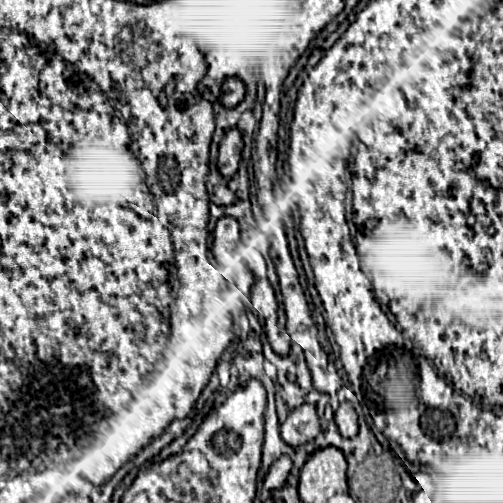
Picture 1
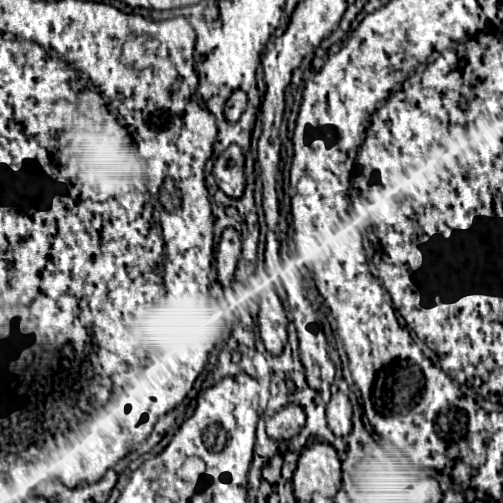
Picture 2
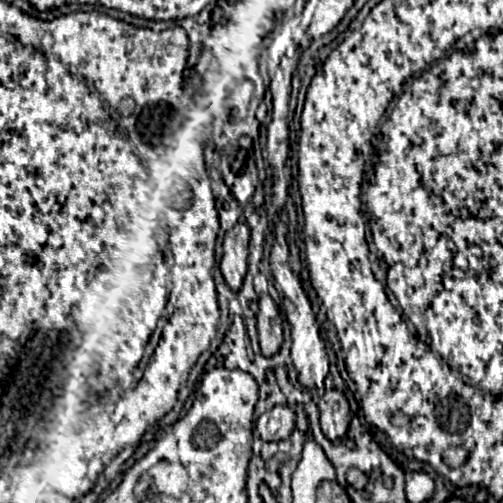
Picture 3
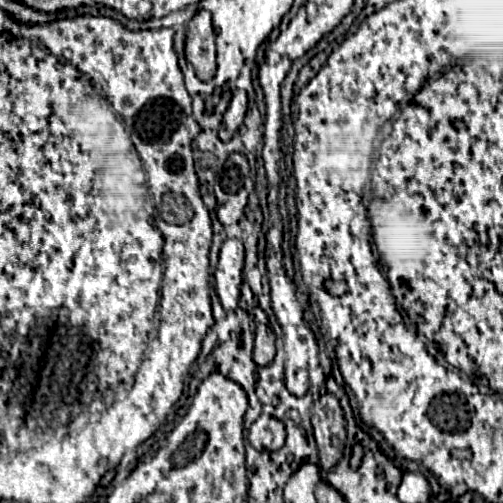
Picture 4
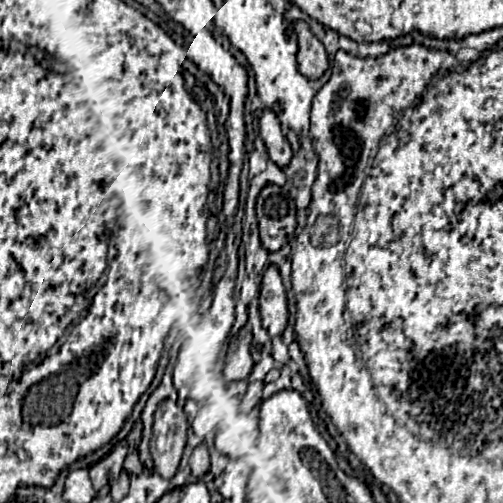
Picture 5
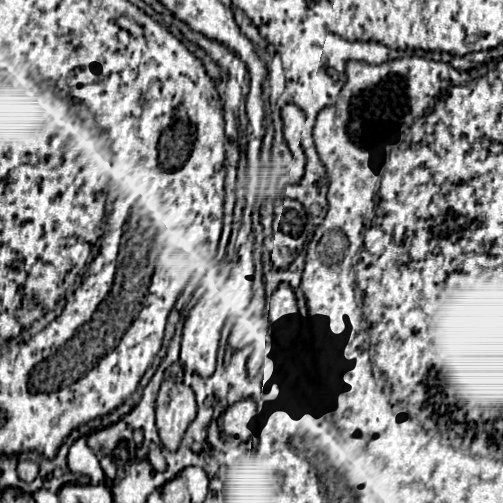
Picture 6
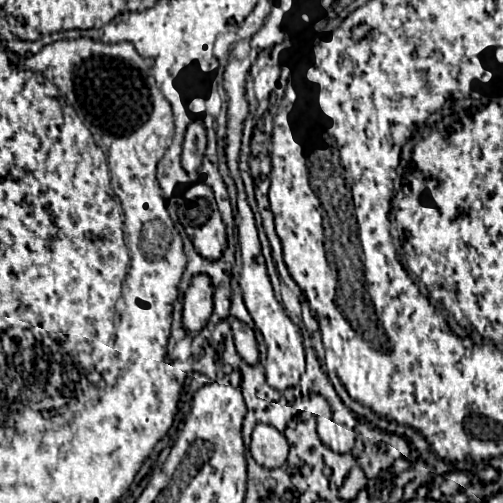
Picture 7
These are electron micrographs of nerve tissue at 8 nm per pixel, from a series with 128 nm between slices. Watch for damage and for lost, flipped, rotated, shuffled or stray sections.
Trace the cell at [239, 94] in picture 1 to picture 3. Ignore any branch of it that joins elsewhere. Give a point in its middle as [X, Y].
[240, 98]

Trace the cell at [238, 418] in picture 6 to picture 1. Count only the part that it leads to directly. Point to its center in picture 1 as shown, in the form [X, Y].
[303, 426]

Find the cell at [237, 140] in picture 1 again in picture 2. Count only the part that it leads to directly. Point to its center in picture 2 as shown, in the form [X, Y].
[230, 173]

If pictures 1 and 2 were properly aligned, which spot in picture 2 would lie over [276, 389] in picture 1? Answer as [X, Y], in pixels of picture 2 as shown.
[270, 383]

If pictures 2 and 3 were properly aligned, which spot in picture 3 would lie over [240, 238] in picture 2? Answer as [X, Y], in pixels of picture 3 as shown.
[250, 225]

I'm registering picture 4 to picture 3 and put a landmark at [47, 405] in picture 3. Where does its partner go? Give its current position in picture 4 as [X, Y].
[48, 396]

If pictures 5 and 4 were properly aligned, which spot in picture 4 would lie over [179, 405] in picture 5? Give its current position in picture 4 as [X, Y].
[315, 401]

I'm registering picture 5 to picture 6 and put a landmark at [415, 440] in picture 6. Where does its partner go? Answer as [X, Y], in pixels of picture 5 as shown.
[410, 436]

